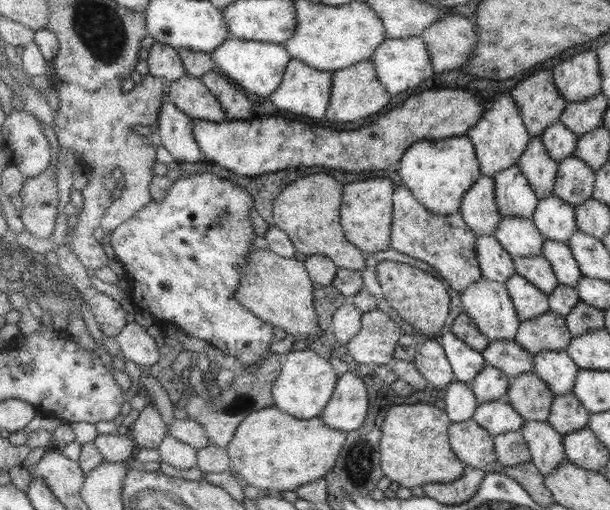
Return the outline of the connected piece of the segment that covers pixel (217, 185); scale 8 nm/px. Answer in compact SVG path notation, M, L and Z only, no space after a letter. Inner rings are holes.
M202 172L202 174L188 175L178 178L173 182L173 186L170 186L169 194L162 200L151 200L149 204L146 204L141 210L138 210L137 214L134 214L127 222L120 224L116 230L110 233L111 245L115 250L115 258L123 264L125 272L127 273L126 279L130 284L130 298L134 302L137 308L143 308L149 312L155 319L168 320L172 324L176 324L185 332L194 337L204 339L212 347L219 348L224 354L236 356L243 362L242 369L248 369L252 371L264 357L268 357L270 354L270 345L273 342L273 330L274 326L260 318L258 318L253 312L250 312L236 297L234 293L239 288L241 282L241 275L243 274L242 268L246 266L246 256L250 254L252 246L254 244L254 228L252 227L252 220L250 220L250 211L253 209L252 197L246 190L243 190L242 186L226 180L226 178L220 178L216 174L210 174L210 172Z

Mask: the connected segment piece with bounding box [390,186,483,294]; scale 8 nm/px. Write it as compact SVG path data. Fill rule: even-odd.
M406 186L396 187L394 191L390 238L392 249L427 262L460 294L470 284L483 279L476 254L477 236L464 223L462 214L459 211L448 215L433 214L416 201L416 197Z

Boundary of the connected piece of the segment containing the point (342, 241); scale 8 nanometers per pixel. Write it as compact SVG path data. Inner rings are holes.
M312 174L298 178L286 190L282 190L273 203L273 224L286 232L296 248L305 255L324 255L338 268L363 271L366 268L366 253L354 246L346 237L340 225L340 204L342 204L342 184L328 174Z

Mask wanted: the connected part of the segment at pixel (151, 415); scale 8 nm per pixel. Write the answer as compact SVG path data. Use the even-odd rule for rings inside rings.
M147 405L139 412L139 418L130 427L130 437L137 447L155 448L160 446L167 428L156 406Z

